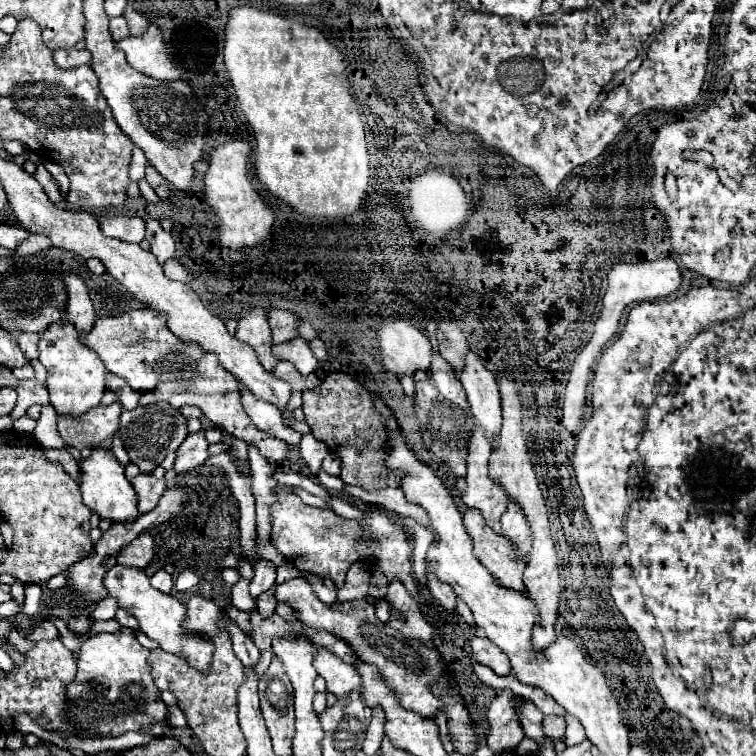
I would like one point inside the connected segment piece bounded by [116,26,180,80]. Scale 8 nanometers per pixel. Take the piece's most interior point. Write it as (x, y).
(147, 53)

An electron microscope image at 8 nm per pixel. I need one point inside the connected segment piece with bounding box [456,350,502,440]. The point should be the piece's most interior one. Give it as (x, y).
(480, 384)

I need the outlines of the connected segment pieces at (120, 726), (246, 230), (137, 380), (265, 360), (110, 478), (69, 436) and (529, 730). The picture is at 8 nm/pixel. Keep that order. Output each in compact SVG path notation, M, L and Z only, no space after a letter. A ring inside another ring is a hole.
M130 628L116 634L98 634L82 642L76 678L68 684L68 716L78 728L124 734L128 730L150 728L152 722L166 718L166 704L150 676L148 654ZM138 684L140 688L124 688Z
M244 140L226 142L226 144L218 146L216 150L212 150L210 168L204 176L204 182L206 182L204 196L220 218L218 240L224 248L232 248L232 250L260 244L268 236L270 226L274 222L272 210L266 206L264 198L252 186L252 180L248 176L250 174L248 158L250 158L248 142L244 142Z
M152 308L98 318L92 332L82 336L82 344L100 356L108 372L122 376L134 390L154 390L154 386L164 380L194 378L194 368L204 356L204 350L198 348L198 344L174 336L166 324L166 316Z
M252 308L244 318L240 318L236 338L256 350L258 360L266 370L274 370L278 358L272 354L272 332L268 324L268 312L264 308Z
M96 448L96 450L92 450L92 454L86 460L82 460L82 464L80 464L80 492L82 492L84 504L92 512L96 512L100 518L108 518L112 522L126 522L126 520L138 516L136 492L124 476L124 466L114 458L114 454L110 450Z
M96 406L82 416L58 416L60 436L74 448L94 448L118 432L122 406Z
M524 700L520 704L520 722L522 722L522 728L526 732L526 736L530 740L534 740L536 744L542 744L546 734L542 732L542 718L544 714L530 702L530 700Z

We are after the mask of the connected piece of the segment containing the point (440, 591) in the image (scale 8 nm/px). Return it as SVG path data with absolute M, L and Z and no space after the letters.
M426 568L426 586L428 586L428 590L432 592L432 596L440 602L440 606L442 608L446 608L448 612L454 612L454 608L456 608L456 594L454 594L454 590L448 586L448 584L444 584L444 582L440 582L436 576L434 576L434 572L430 572L428 568Z

